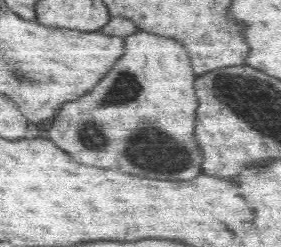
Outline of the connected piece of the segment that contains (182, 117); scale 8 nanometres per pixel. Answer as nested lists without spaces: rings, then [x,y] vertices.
[[[137,30],[123,37],[125,51],[96,86],[73,101],[64,103],[49,123],[44,135],[75,161],[95,167],[117,167],[121,173],[145,179],[189,181],[201,175],[202,151],[194,138],[196,109],[195,73],[187,50],[179,40]]]

